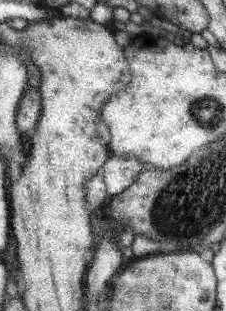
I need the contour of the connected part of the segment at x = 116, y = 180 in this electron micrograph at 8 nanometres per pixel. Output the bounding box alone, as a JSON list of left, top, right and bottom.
[101,155,148,197]

